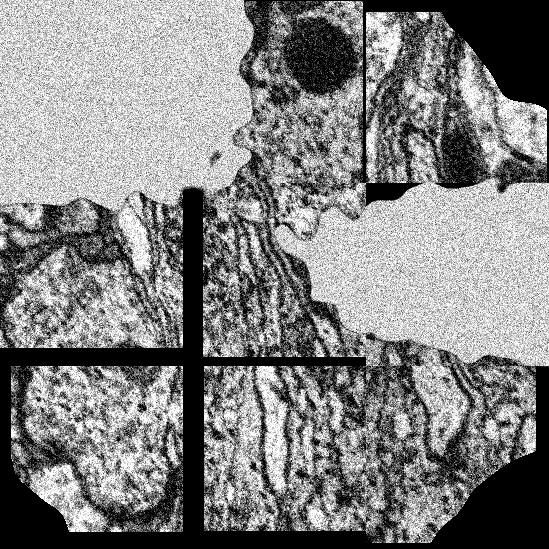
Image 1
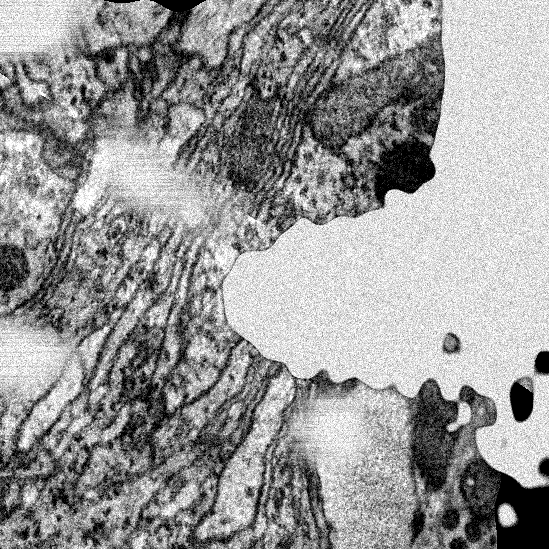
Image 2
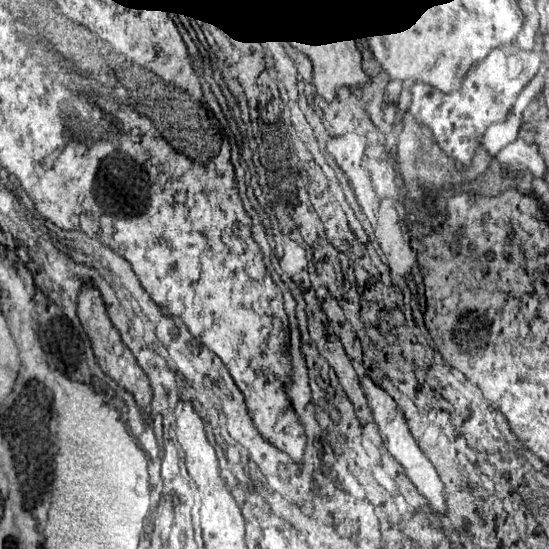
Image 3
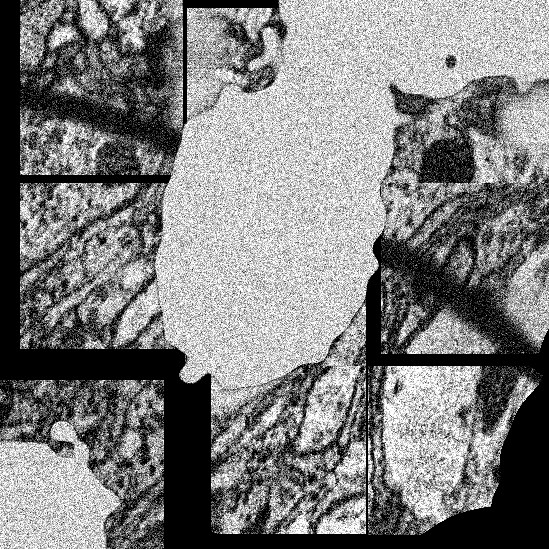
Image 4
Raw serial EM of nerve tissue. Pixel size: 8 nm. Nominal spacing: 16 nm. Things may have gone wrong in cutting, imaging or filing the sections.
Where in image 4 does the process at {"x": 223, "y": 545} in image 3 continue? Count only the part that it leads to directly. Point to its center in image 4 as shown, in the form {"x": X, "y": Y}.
{"x": 330, "y": 396}

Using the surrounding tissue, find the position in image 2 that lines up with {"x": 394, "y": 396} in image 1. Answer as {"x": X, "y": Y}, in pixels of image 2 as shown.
{"x": 200, "y": 468}

